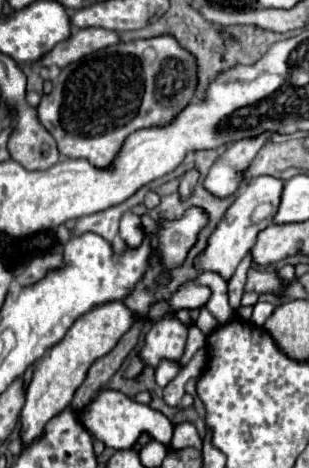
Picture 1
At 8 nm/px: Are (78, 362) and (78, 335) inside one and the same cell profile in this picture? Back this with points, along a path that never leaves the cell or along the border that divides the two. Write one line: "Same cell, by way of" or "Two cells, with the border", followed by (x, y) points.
Same cell, by way of (82, 349)

